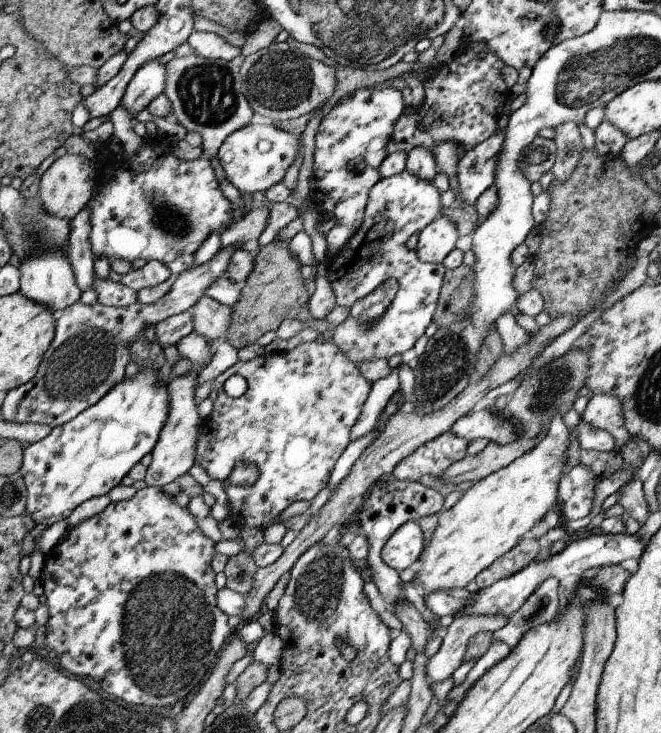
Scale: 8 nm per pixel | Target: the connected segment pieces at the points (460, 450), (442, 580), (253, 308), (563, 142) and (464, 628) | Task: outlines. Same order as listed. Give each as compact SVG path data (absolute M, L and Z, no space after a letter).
M444 431L395 464L392 475L401 481L416 482L424 474L438 477L445 468L467 456L468 445L466 439L452 431Z
M556 416L551 420L549 424L548 434L547 436L533 449L530 449L527 453L524 453L520 458L517 458L514 462L511 462L508 466L485 476L483 479L480 479L478 482L475 482L474 485L466 490L464 494L460 497L460 500L452 506L452 508L446 510L440 510L438 523L434 533L432 534L430 542L424 545L424 548L421 550L420 556L417 558L416 562L414 562L414 570L416 571L416 577L413 580L413 585L418 588L419 592L423 595L426 593L434 593L435 591L439 591L442 589L464 589L464 587L468 584L468 582L472 582L477 577L477 574L488 568L497 558L504 556L506 552L508 552L513 546L516 546L516 543L520 539L524 539L524 534L536 524L539 520L542 520L542 517L546 512L548 512L549 508L554 505L558 507L558 498L557 498L557 490L558 490L558 479L562 472L569 471L570 468L566 467L566 448L568 448L568 430L562 421L562 416Z
M289 241L269 243L254 255L254 268L244 284L240 286L240 296L231 310L231 323L226 340L236 349L244 348L256 342L270 330L276 330L284 319L298 319L310 322L308 310L310 295L304 287L307 268L288 250Z
M568 121L554 127L554 142L557 146L557 159L551 168L554 174L554 180L565 181L580 162L582 151L585 150L582 145L580 130L575 122Z
M456 615L447 620L442 632L442 644L428 659L426 672L428 680L442 682L462 664L467 642L478 633L492 633L506 626L508 617L504 615Z

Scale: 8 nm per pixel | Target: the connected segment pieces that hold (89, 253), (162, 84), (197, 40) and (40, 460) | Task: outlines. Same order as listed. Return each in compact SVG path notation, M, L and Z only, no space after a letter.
M88 204L73 216L71 236L69 243L69 261L76 279L77 285L82 292L89 290L95 275L94 256L90 240L91 208Z
M160 59L144 63L128 83L120 106L130 114L132 119L136 119L142 110L165 92L166 86L166 64L162 64Z
M193 30L187 42L192 46L192 50L196 55L211 59L236 62L241 54L240 47L233 46L221 35L214 32L197 32Z
M156 364L146 372L140 370L134 378L116 385L102 400L90 409L83 410L66 425L53 427L46 438L25 446L23 463L18 472L27 485L27 504L22 516L29 516L34 523L42 523L47 527L54 522L60 522L68 518L82 502L110 493L146 455L150 456L159 442L159 434L171 408L168 404L167 388L156 386L159 371L160 367Z

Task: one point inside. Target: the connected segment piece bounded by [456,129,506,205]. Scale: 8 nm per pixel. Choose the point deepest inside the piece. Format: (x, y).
(476, 169)

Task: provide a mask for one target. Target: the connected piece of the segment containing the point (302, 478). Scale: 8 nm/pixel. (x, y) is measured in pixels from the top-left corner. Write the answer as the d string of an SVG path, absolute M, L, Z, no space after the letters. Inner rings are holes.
M330 340L324 341L323 343L316 341L302 343L285 353L265 353L264 355L255 357L247 362L239 361L226 370L226 372L220 374L219 377L216 377L212 388L218 392L218 396L213 402L213 411L211 412L211 415L208 419L202 420L199 426L198 440L195 444L195 464L200 465L204 470L207 470L208 474L214 480L224 483L227 481L234 465L238 461L253 462L259 470L258 480L252 486L247 487L237 487L236 485L228 484L225 486L225 493L227 494L228 508L232 509L232 512L238 512L232 514L234 522L236 522L236 516L238 516L238 524L240 524L240 526L259 528L264 531L270 526L270 522L272 522L272 520L274 520L283 510L286 510L290 504L296 501L312 500L312 498L326 486L330 480L330 474L332 474L336 460L340 458L340 455L346 450L346 446L350 443L350 429L356 424L356 420L358 420L358 416L360 416L362 405L371 389L371 382L362 376L358 367L333 343L332 340ZM234 374L240 374L240 376L243 376L248 383L246 392L238 398L230 397L224 391L224 382L226 382L230 376L234 376Z

